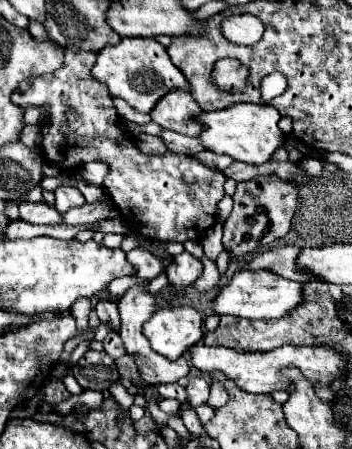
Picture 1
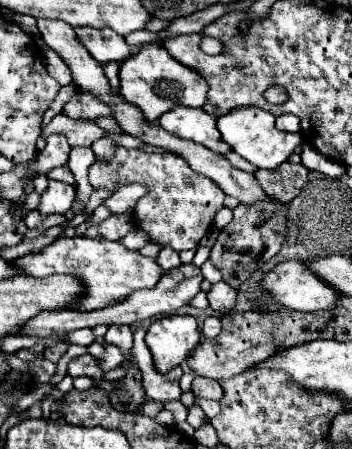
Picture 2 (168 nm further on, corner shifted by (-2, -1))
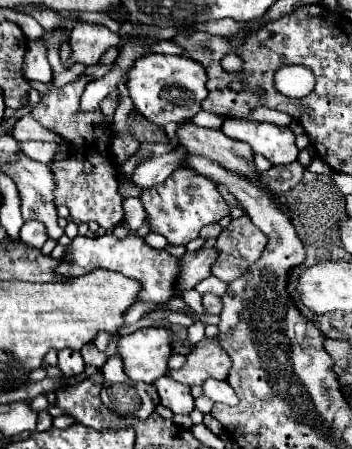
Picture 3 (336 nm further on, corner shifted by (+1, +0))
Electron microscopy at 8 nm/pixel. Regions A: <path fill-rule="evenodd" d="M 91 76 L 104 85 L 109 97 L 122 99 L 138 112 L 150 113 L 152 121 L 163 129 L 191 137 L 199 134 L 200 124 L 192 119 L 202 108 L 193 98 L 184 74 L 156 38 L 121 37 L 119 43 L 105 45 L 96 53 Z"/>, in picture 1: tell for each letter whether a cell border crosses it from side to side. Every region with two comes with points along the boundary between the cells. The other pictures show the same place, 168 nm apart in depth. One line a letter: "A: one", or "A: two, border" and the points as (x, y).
A: two, border (189, 90), (183, 88), (170, 89), (154, 104), (150, 112)

